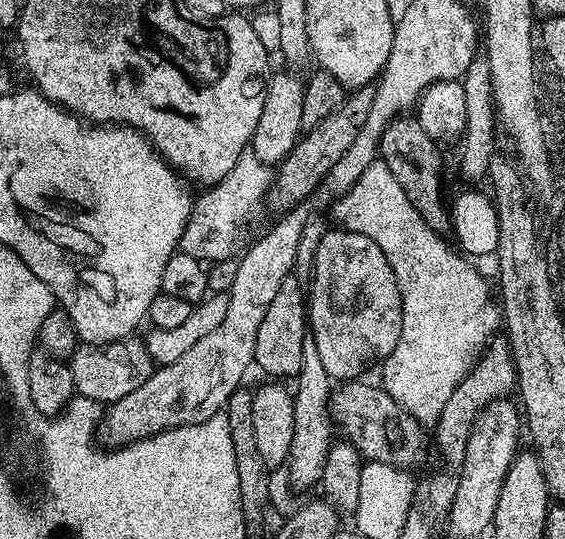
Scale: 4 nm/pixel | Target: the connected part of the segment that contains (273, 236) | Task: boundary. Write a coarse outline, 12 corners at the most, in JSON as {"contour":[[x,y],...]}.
{"contour":[[309,208],[244,256],[226,317],[107,404],[105,448],[201,423],[253,366],[266,308],[293,274]]}

